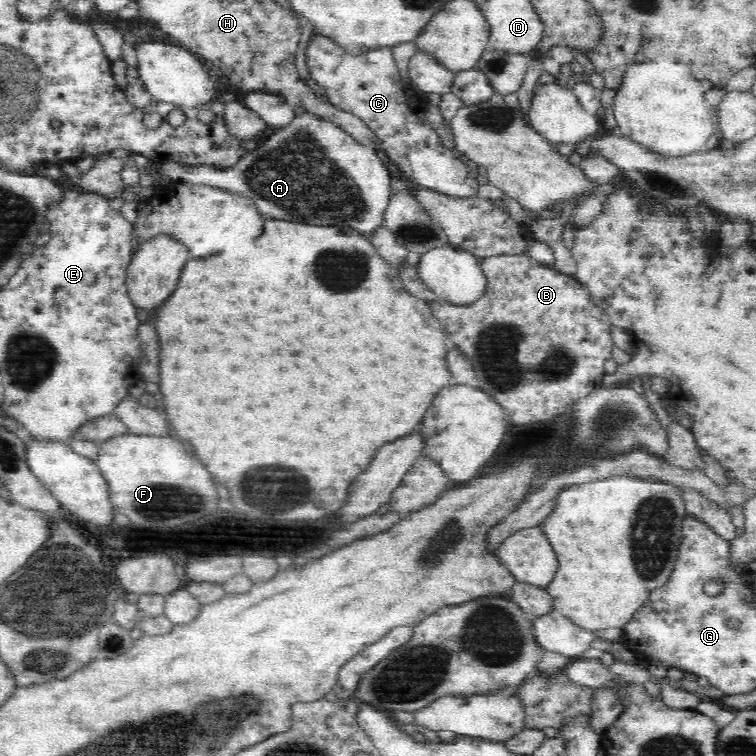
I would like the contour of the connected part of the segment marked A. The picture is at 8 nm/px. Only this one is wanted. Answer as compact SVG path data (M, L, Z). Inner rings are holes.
M299 113L294 120L271 133L264 144L243 155L233 167L218 170L213 166L184 166L174 161L153 161L153 172L171 178L172 182L201 184L221 188L230 195L240 195L251 200L256 210L270 219L302 222L316 226L351 228L370 239L374 230L384 228L384 214L394 196L390 172L376 155L374 148L361 145L351 134L335 124L326 122L313 114Z

